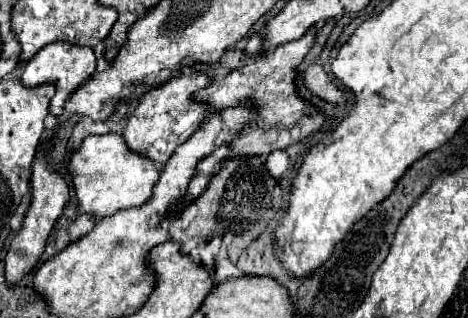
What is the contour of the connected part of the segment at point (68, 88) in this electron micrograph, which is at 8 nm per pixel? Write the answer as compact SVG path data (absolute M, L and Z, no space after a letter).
M57 40L57 42L51 42L47 46L43 46L27 64L25 64L25 72L21 76L21 82L25 86L39 86L41 82L57 82L57 92L55 96L51 98L51 114L57 116L57 114L63 114L63 104L65 100L71 96L71 92L81 86L89 74L95 72L95 54L91 48L87 46L77 46L77 44L69 44L69 42L63 42L63 40Z

